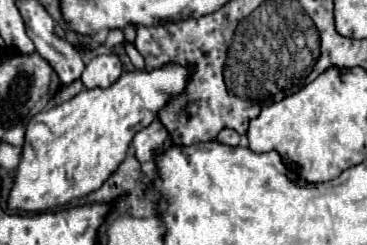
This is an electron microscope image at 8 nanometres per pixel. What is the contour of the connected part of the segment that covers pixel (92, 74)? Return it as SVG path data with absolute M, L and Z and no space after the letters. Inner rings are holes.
M114 53L96 55L86 63L80 81L84 83L86 89L110 87L120 77L120 73L122 73L122 63Z

